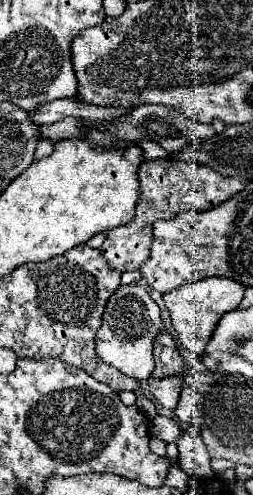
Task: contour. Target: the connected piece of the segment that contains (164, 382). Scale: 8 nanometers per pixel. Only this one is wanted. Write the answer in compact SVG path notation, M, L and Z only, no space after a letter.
M174 376L174 378L148 378L148 384L150 384L150 392L152 396L164 406L164 408L170 408L170 410L176 410L178 406L178 398L180 398L180 392L182 392L182 378Z

